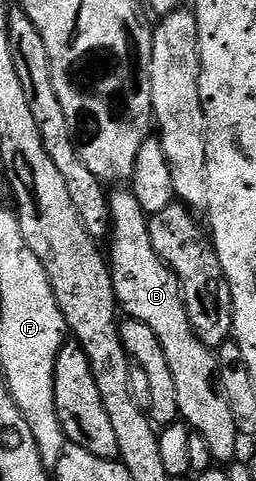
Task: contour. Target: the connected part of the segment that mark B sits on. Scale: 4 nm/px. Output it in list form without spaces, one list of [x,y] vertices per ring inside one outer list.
[[[117,188],[109,194],[109,221],[111,223],[111,237],[107,245],[107,261],[109,272],[113,276],[113,287],[117,297],[117,305],[122,311],[126,310],[129,318],[139,320],[159,336],[159,344],[163,344],[163,356],[167,356],[167,364],[171,367],[171,376],[175,376],[175,393],[179,400],[179,418],[189,427],[192,433],[203,436],[204,443],[211,452],[214,463],[229,464],[238,457],[237,442],[239,435],[235,428],[235,420],[231,420],[231,408],[221,392],[217,377],[217,355],[210,347],[205,346],[195,336],[189,323],[185,301],[181,295],[179,280],[171,272],[164,260],[151,248],[149,235],[149,218],[139,208],[139,200],[128,189]]]

